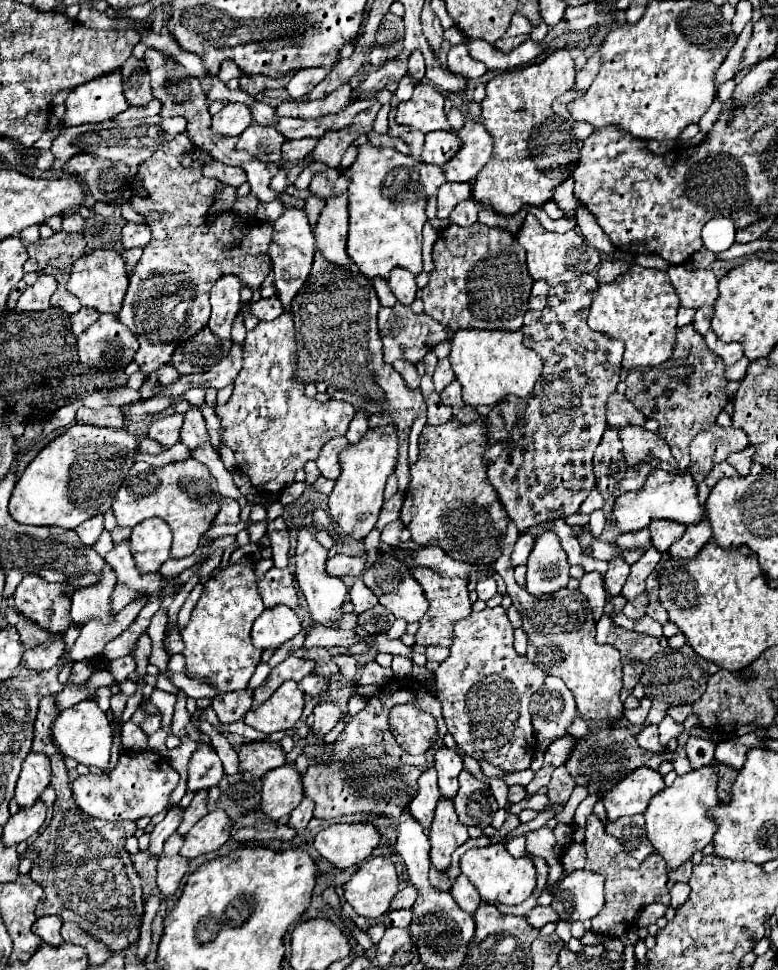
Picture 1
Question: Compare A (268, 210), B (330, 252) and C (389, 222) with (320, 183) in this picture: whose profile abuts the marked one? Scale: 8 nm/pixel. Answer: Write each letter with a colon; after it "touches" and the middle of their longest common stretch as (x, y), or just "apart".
A: apart
B: touches (336, 193)
C: touches (346, 178)

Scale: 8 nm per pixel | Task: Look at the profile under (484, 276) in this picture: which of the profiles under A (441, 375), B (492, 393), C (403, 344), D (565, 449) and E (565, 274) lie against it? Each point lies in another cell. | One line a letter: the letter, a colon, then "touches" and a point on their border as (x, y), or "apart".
A: apart
B: touches (485, 329)
C: touches (438, 322)
D: touches (523, 319)
E: touches (525, 257)

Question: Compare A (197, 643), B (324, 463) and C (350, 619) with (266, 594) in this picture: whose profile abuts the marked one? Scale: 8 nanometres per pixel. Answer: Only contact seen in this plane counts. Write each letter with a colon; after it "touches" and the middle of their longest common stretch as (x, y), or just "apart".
A: touches (259, 594)
B: apart
C: touches (294, 580)

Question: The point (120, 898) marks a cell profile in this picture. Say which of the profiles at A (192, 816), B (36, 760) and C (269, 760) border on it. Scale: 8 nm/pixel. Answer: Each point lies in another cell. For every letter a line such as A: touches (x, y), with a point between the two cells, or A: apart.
A: apart
B: touches (49, 763)
C: apart

